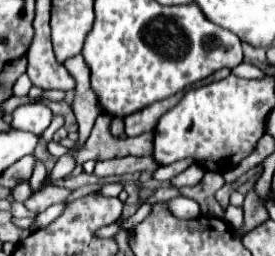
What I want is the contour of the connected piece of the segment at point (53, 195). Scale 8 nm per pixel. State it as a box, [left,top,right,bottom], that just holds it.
[24,186,72,212]

